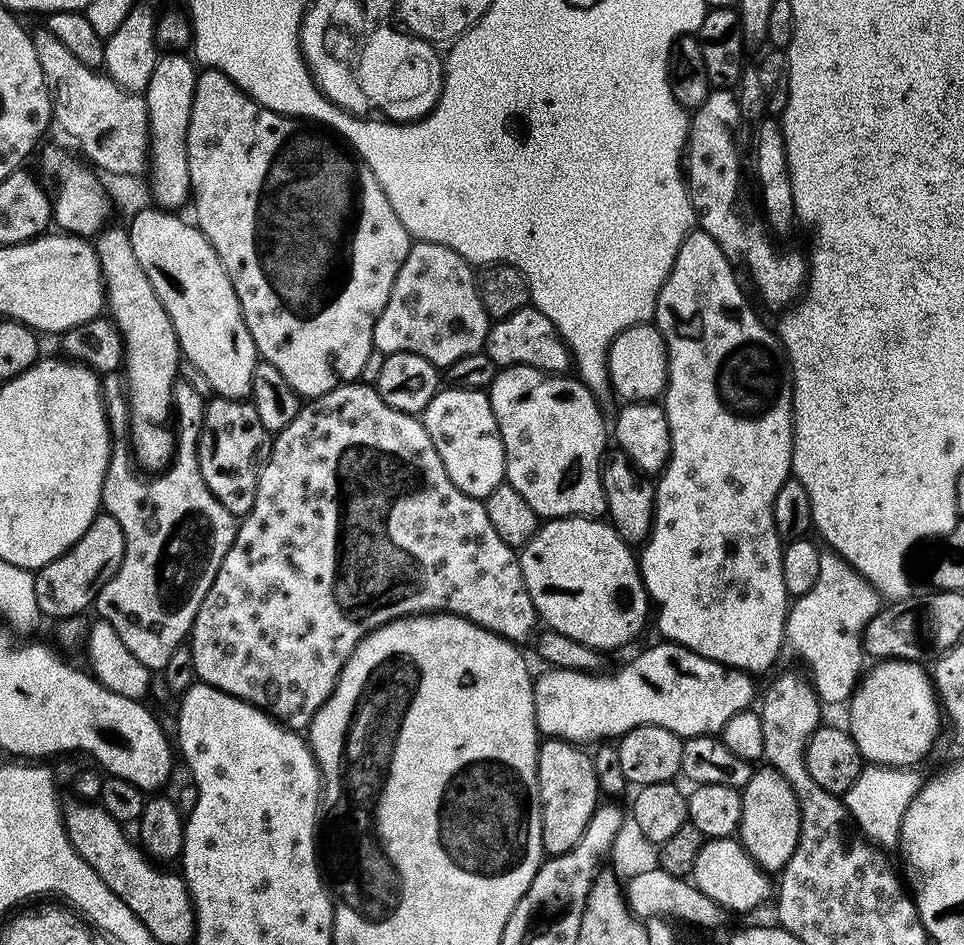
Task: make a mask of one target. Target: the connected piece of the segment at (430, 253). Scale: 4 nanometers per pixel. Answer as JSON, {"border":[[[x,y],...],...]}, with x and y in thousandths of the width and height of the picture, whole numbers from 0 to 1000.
{"border":[[[437,254],[428,257],[409,294],[405,315],[388,345],[387,369],[399,377],[424,372],[463,392],[475,379],[499,371],[508,337],[500,324],[491,280],[467,260]]]}

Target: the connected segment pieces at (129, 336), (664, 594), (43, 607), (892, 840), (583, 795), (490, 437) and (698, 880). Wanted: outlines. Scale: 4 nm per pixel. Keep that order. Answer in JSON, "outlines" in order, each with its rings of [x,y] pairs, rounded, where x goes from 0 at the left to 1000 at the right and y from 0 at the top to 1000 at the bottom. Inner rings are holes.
{"outlines":[[[[109,240],[98,257],[108,286],[110,330],[129,359],[127,397],[133,413],[137,481],[146,496],[169,497],[178,490],[183,477],[179,454],[170,450],[170,443],[175,443],[187,398],[187,363],[172,324],[168,324],[156,294],[151,294],[151,286],[143,278],[139,260],[135,260],[132,240],[116,240]]],[[[719,243],[707,256],[699,273],[699,281],[680,316],[678,342],[689,354],[693,367],[693,407],[687,416],[687,426],[695,447],[697,484],[679,509],[680,548],[676,552],[676,564],[663,581],[662,596],[668,623],[672,625],[672,634],[678,640],[678,656],[685,659],[685,669],[689,672],[686,674],[690,678],[706,681],[709,686],[750,703],[752,707],[785,713],[795,710],[808,696],[809,685],[815,681],[813,663],[816,660],[820,632],[815,616],[811,613],[813,576],[803,557],[803,527],[807,527],[807,519],[811,519],[811,514],[820,507],[822,497],[822,388],[808,354],[802,348],[800,351],[776,323],[763,297],[762,286],[760,276],[748,265],[745,255],[737,252],[737,248]]],[[[105,544],[93,552],[93,561],[73,578],[56,595],[36,602],[35,623],[38,643],[43,653],[55,652],[58,658],[82,653],[82,648],[94,644],[100,638],[100,631],[122,607],[127,599],[127,590],[131,582],[131,569],[127,565],[127,557],[122,557],[122,548]]],[[[906,808],[893,815],[886,832],[882,832],[882,836],[876,839],[873,846],[877,854],[880,855],[880,861],[885,873],[897,889],[917,899],[921,899],[920,897],[928,898],[934,888],[936,866],[940,861],[944,849],[954,838],[955,829],[956,821],[953,821],[950,815],[946,813],[918,813],[915,808]]],[[[565,782],[558,794],[558,832],[560,833],[560,860],[562,861],[562,891],[564,892],[564,901],[568,906],[582,906],[590,902],[598,894],[600,887],[604,887],[604,883],[608,878],[612,866],[618,860],[619,854],[624,847],[624,839],[620,832],[620,823],[616,819],[613,799],[603,788],[592,787],[589,783]]],[[[462,410],[442,430],[438,443],[454,485],[459,485],[459,493],[463,493],[463,502],[467,502],[467,510],[479,523],[501,531],[518,512],[524,511],[523,473],[505,414]]],[[[757,885],[744,889],[731,888],[728,899],[724,899],[716,931],[728,946],[759,967],[780,965],[787,957],[796,952],[798,956],[803,948],[802,928],[785,919],[767,888]]]]}

